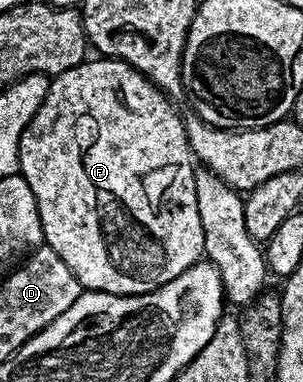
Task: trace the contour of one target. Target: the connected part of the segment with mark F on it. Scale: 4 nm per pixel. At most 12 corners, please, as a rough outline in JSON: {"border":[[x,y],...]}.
{"border":[[131,64],[56,75],[19,140],[86,291],[202,261],[185,118]]}

